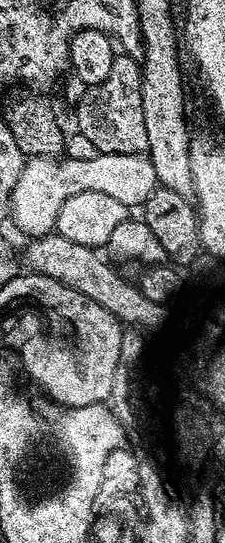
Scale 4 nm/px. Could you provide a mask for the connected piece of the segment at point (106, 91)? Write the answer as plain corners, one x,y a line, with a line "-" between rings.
130,54
115,56
112,62
112,70
108,74
108,78
104,78
104,82
99,84
91,84
85,89
86,93
82,96
82,101
78,104
78,124
77,131
84,134
84,138
88,138
88,142
92,142
92,146
96,146
99,154
142,154
148,149
148,130
144,130
144,106
140,102
140,82
142,81
142,66
137,59
134,60

